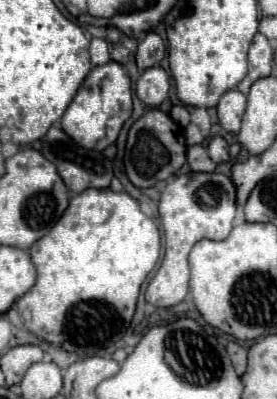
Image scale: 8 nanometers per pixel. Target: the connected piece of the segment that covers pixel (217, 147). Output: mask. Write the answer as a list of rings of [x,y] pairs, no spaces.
[[[215,135],[211,137],[209,141],[209,155],[215,163],[221,163],[221,161],[229,161],[229,147],[223,147],[223,137],[221,135]]]

